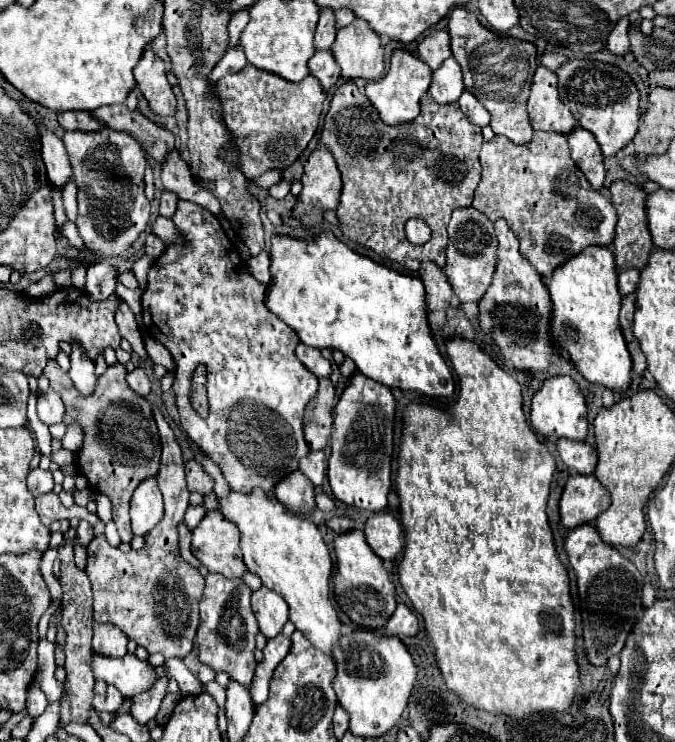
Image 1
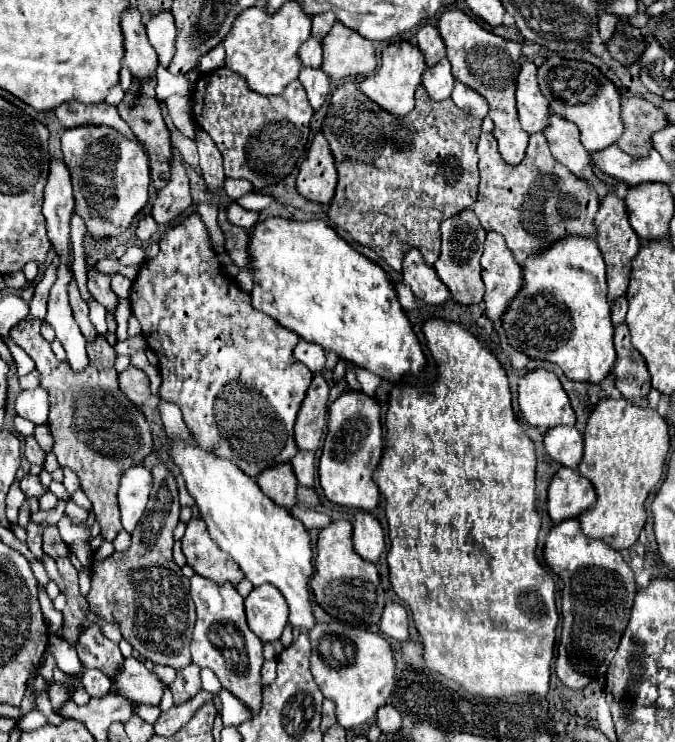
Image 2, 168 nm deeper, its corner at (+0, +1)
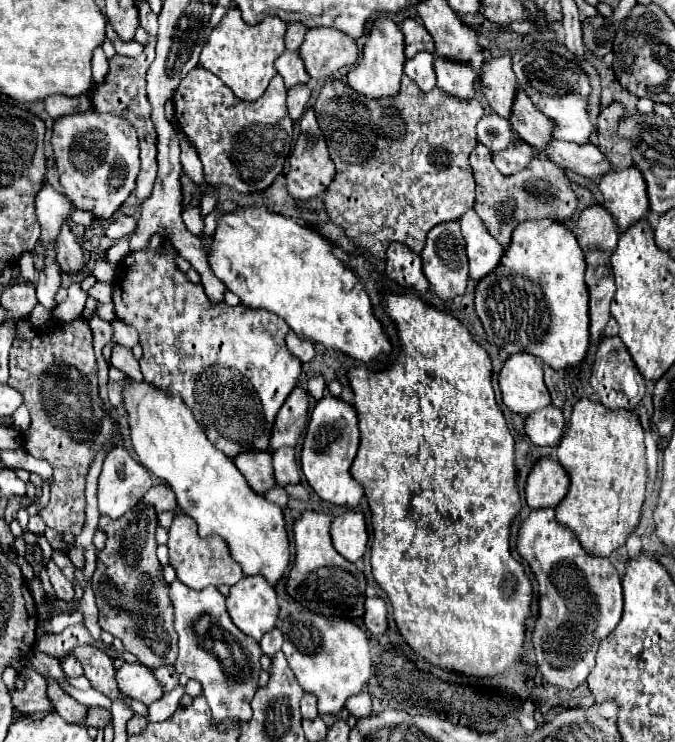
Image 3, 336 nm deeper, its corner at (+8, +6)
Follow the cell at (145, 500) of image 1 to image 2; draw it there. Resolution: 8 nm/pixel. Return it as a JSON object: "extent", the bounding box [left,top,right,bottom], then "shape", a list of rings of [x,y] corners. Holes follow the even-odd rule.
{"extent":[118,464,152,532],"shape":[[[136,464],[124,470],[118,486],[118,506],[120,506],[120,520],[122,528],[132,532],[136,522],[146,510],[148,496],[152,490],[152,474],[142,464]]]}

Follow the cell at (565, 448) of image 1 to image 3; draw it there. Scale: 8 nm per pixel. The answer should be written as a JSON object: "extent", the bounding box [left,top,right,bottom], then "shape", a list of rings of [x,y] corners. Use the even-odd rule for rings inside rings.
{"extent":[526,405,564,447],"shape":[[[550,405],[542,413],[532,413],[526,419],[526,435],[534,445],[556,447],[564,435],[564,415],[560,409]]]}

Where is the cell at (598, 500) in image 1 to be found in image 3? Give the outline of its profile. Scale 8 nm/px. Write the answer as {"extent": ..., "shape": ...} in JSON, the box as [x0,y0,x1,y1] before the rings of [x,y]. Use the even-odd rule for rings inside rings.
{"extent":[526,457,570,511],"shape":[[[542,457],[528,475],[526,503],[532,511],[558,507],[570,489],[570,477],[552,457]]]}

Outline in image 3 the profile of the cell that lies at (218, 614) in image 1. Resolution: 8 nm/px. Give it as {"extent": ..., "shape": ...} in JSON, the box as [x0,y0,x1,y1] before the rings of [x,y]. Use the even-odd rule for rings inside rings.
{"extent":[170,579,262,723],"shape":[[[174,579],[170,583],[170,599],[176,617],[174,627],[180,637],[180,651],[174,667],[188,679],[198,679],[202,683],[202,695],[206,697],[216,723],[226,717],[248,721],[252,717],[250,703],[258,689],[258,675],[262,671],[260,645],[232,623],[226,611],[226,597],[218,587],[196,591]]]}

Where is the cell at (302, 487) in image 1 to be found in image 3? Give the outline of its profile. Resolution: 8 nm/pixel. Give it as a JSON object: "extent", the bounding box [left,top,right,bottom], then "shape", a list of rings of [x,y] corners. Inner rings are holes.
{"extent":[234,453,276,495],"shape":[[[244,453],[244,455],[236,457],[234,465],[246,477],[248,485],[260,495],[270,491],[276,485],[272,453]]]}

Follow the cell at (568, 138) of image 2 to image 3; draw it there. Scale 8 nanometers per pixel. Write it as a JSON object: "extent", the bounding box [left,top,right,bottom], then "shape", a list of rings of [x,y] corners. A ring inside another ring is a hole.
{"extent":[510,89,554,153],"shape":[[[520,89],[520,93],[516,95],[516,105],[514,105],[514,113],[510,119],[512,129],[526,141],[530,143],[538,153],[544,153],[546,145],[554,139],[552,131],[554,131],[554,121],[544,117],[544,113],[540,113],[534,103],[530,101],[530,97]]]}

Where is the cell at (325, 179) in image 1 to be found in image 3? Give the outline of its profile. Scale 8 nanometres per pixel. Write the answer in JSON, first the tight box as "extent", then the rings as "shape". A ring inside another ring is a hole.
{"extent":[286,109,334,199],"shape":[[[308,109],[302,115],[302,119],[300,119],[300,135],[298,135],[294,151],[290,155],[290,171],[286,175],[286,179],[288,179],[288,193],[294,199],[312,199],[312,197],[318,197],[330,185],[332,177],[334,177],[334,163],[330,159],[324,135],[322,135],[322,131],[320,131],[320,127],[316,123],[314,111]]]}

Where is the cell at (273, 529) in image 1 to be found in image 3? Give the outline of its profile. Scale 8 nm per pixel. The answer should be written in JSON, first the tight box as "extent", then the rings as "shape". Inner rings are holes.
{"extent":[124,381,290,587],"shape":[[[130,381],[124,393],[124,405],[130,417],[132,445],[140,463],[170,483],[180,509],[198,523],[198,535],[204,539],[212,535],[222,537],[244,575],[260,573],[276,587],[290,565],[290,539],[282,509],[246,485],[244,475],[230,457],[224,457],[206,439],[180,397],[172,397],[148,383]]]}

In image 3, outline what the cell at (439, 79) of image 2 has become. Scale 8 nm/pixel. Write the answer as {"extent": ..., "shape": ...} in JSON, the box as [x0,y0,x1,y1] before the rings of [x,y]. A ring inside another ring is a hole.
{"extent":[404,53,436,93],"shape":[[[418,53],[416,57],[408,59],[404,65],[404,73],[416,81],[416,85],[428,93],[436,87],[436,73],[434,73],[434,55],[432,53]]]}

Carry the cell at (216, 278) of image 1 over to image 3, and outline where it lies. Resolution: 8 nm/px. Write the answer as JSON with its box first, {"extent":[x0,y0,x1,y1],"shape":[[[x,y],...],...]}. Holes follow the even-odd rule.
{"extent":[112,239,302,459],"shape":[[[164,239],[156,251],[132,251],[120,261],[112,283],[112,299],[118,319],[140,333],[140,345],[144,349],[140,367],[144,381],[168,395],[180,395],[204,429],[208,441],[230,459],[246,451],[268,451],[276,415],[296,387],[302,367],[302,363],[286,349],[284,337],[290,327],[268,311],[212,303],[204,293],[204,287],[192,283],[178,269],[176,257],[178,251],[168,239]]]}

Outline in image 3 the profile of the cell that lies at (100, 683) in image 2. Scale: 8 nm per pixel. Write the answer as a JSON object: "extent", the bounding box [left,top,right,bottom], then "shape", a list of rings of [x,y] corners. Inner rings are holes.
{"extent":[62,655,84,679],"shape":[[[66,655],[66,657],[64,657],[62,669],[64,669],[64,673],[66,673],[70,679],[76,679],[76,677],[82,677],[82,675],[84,675],[82,665],[80,665],[72,655]]]}

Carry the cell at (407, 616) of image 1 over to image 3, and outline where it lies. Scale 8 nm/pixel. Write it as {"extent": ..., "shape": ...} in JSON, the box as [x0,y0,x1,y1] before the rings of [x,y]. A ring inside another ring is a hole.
{"extent":[364,597,388,633],"shape":[[[368,597],[364,613],[364,623],[370,633],[386,633],[388,631],[388,607],[386,601],[380,597]]]}

